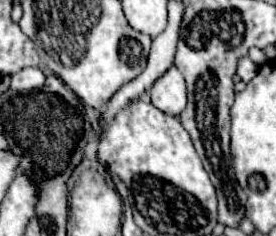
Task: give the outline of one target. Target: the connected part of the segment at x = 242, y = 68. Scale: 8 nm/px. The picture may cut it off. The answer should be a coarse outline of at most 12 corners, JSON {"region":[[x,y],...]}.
{"region":[[245,56],[239,60],[237,74],[249,82],[257,74],[257,66]]}

